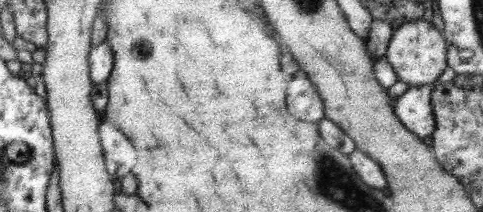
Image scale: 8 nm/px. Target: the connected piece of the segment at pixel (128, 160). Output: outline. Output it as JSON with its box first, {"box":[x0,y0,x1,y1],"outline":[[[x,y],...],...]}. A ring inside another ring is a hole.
{"box":[99,118,135,179],"outline":[[[105,118],[99,123],[99,138],[102,139],[103,158],[106,158],[107,170],[111,175],[120,179],[135,164],[133,146],[119,132],[119,129]]]}

